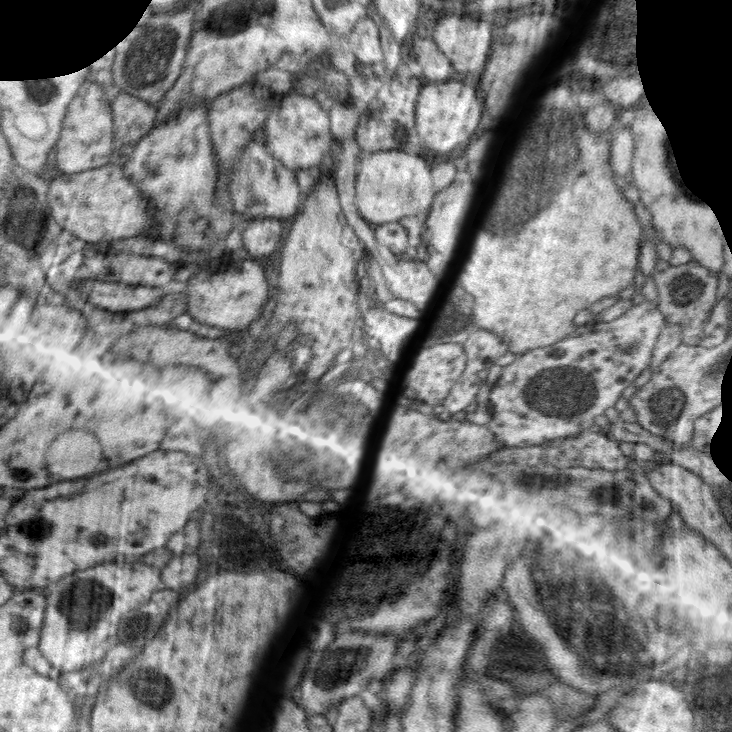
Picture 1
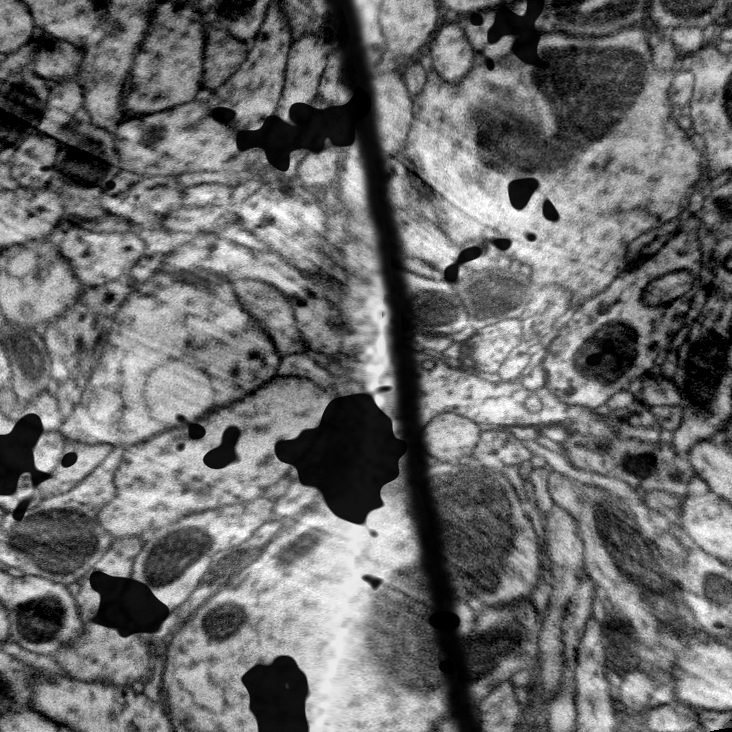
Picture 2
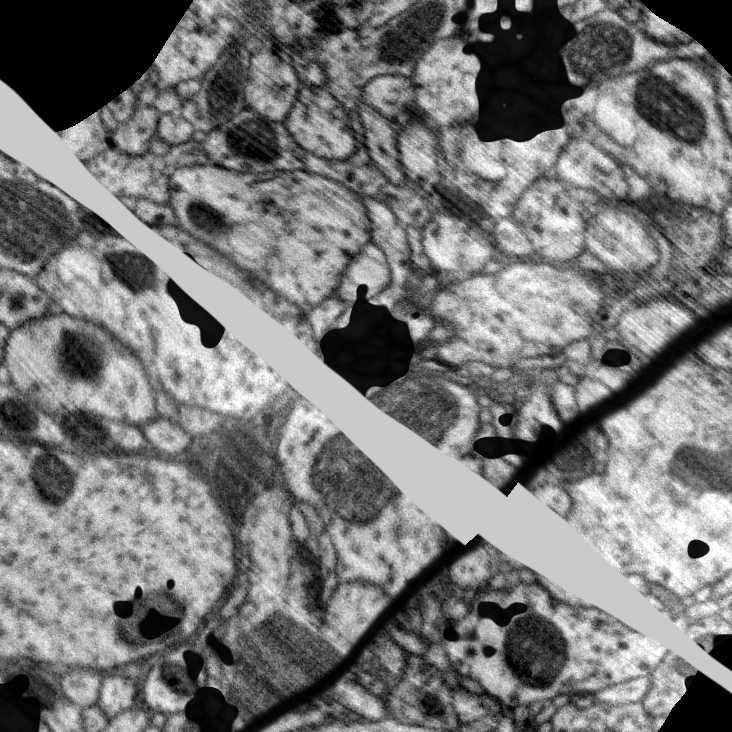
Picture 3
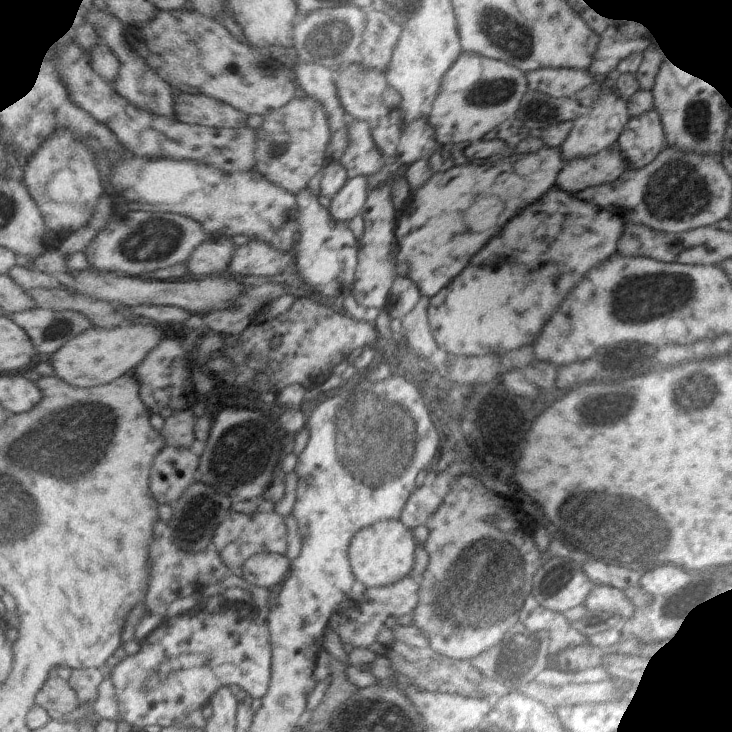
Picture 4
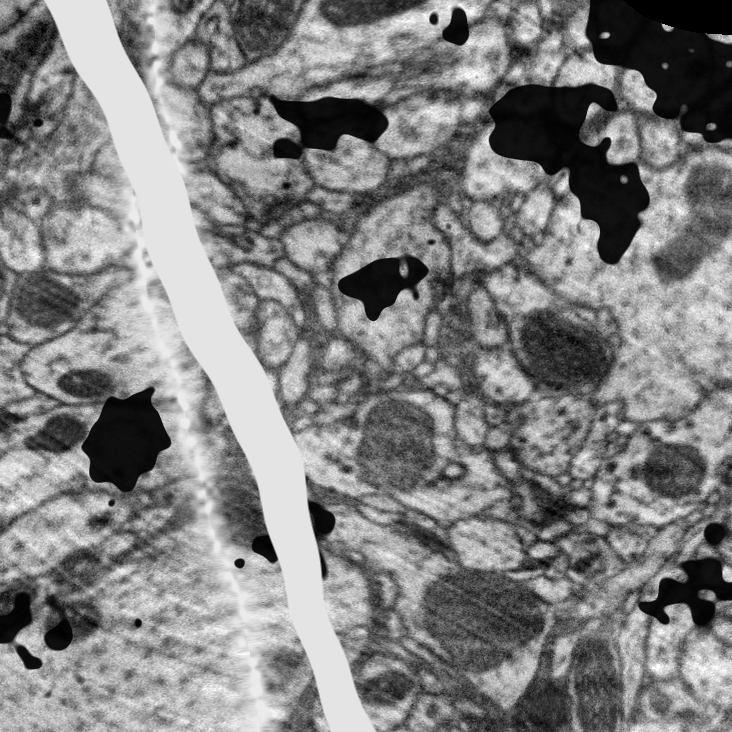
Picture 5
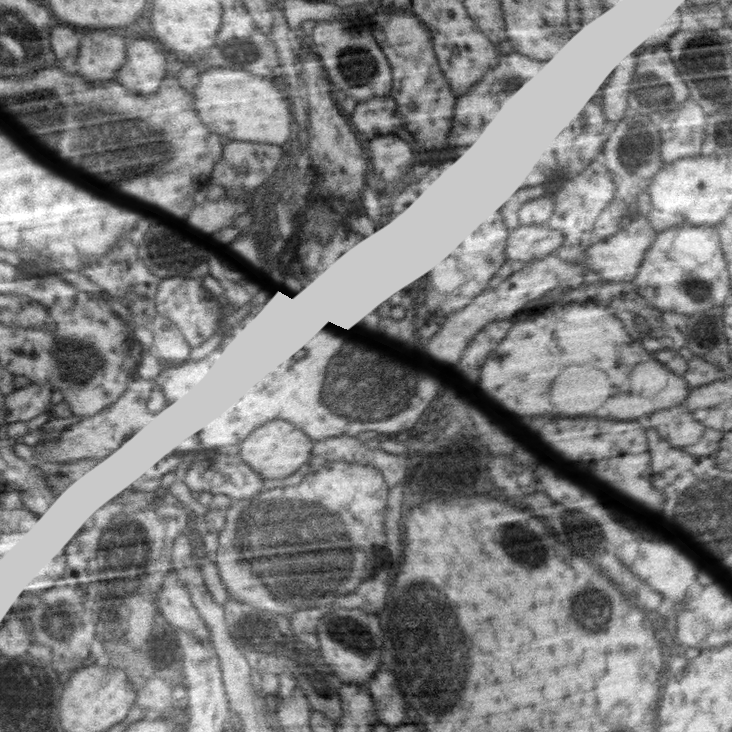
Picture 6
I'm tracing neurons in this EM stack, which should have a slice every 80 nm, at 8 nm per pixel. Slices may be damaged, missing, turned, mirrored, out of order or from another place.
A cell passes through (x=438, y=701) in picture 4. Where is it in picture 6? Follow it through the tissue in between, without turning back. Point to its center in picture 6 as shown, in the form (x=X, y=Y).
(x=175, y=605)

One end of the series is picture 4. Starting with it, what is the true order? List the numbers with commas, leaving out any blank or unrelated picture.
4, 6, 2, 1, 3, 5

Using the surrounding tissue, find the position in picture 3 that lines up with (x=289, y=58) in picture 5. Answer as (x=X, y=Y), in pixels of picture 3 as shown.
(x=590, y=103)

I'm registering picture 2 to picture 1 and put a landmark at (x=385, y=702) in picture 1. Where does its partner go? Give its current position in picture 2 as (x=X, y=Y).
(x=529, y=691)

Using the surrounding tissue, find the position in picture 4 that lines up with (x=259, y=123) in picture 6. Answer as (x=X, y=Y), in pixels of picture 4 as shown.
(x=132, y=346)

